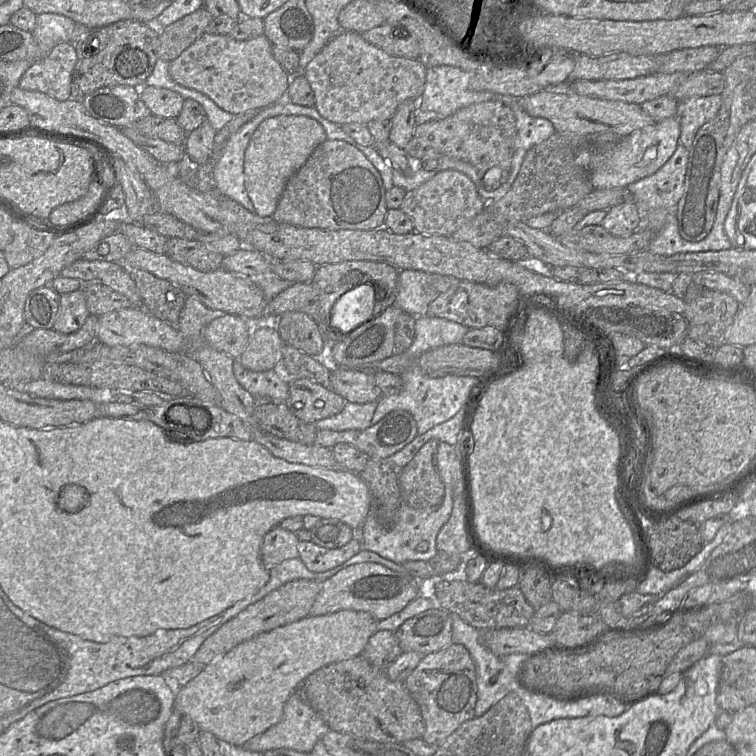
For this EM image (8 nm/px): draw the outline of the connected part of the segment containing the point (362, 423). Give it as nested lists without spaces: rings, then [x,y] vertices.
[[[378,400],[363,404],[347,402],[340,413],[318,420],[314,424],[318,430],[364,430],[372,425],[371,420],[377,405]]]

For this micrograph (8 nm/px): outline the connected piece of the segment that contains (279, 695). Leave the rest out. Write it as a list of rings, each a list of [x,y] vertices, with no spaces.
[[[340,610],[331,614],[321,616],[306,616],[296,622],[278,627],[268,632],[261,633],[254,638],[244,641],[232,650],[219,657],[217,660],[203,667],[202,671],[186,685],[182,686],[174,699],[174,709],[183,716],[190,717],[197,723],[201,731],[213,734],[217,739],[224,740],[236,747],[243,746],[251,738],[264,733],[269,728],[277,724],[283,714],[283,707],[288,698],[297,691],[297,686],[310,674],[316,670],[332,663],[348,660],[361,655],[369,638],[378,630],[378,620],[368,612],[355,610]]]

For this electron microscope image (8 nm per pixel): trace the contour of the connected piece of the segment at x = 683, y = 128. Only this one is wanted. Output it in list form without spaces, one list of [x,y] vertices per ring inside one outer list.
[[[721,95],[692,97],[679,101],[676,114],[680,122],[679,145],[689,149],[697,131],[716,117],[721,105]]]

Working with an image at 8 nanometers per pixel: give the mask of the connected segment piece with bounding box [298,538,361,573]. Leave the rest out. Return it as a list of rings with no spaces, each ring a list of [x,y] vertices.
[[[354,538],[347,544],[336,549],[327,549],[315,544],[312,541],[299,541],[299,558],[312,572],[325,572],[335,568],[358,554],[361,550],[361,543]]]

